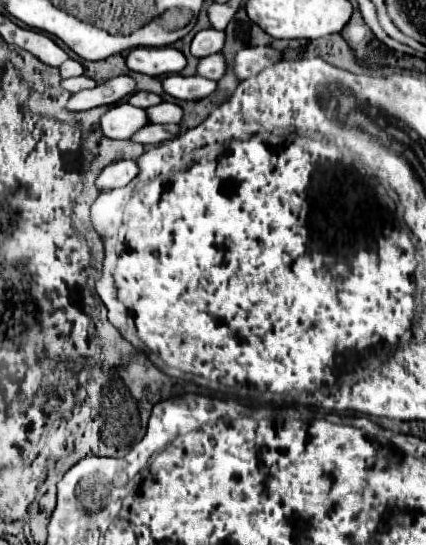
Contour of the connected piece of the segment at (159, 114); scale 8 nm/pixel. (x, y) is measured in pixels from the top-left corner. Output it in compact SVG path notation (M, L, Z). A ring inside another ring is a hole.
M160 103L146 109L150 123L180 123L182 109L174 103Z

